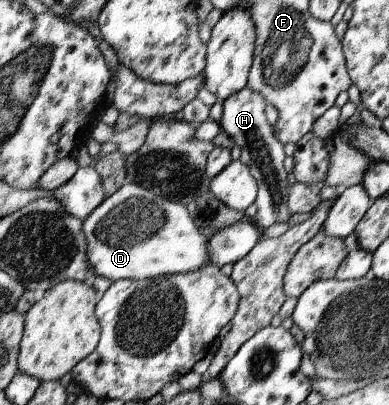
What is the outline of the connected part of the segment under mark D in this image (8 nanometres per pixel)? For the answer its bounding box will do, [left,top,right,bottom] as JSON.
[83,181,209,280]

